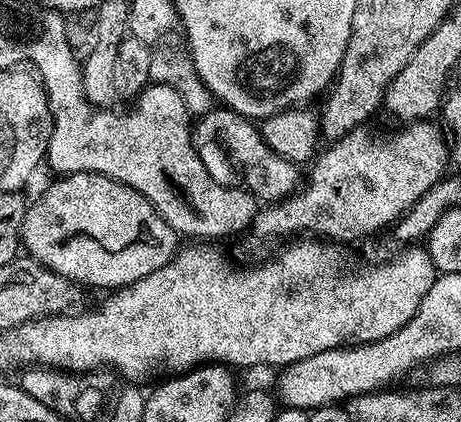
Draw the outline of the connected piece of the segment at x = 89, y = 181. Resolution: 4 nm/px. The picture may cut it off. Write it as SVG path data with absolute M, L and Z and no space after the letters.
M85 171L59 178L57 181L50 183L42 199L29 206L26 217L24 218L24 233L22 236L23 250L43 267L49 267L54 273L71 279L72 282L77 285L83 285L83 283L85 283L88 287L112 287L111 289L128 287L132 283L142 281L142 277L146 277L150 273L154 273L167 266L177 254L178 246L176 247L176 242L178 242L178 236L176 232L172 230L172 226L164 220L164 216L157 213L156 206L154 206L149 199L142 197L142 193L138 193L134 189L130 189L126 186L125 183L119 183L105 175L86 173Z

